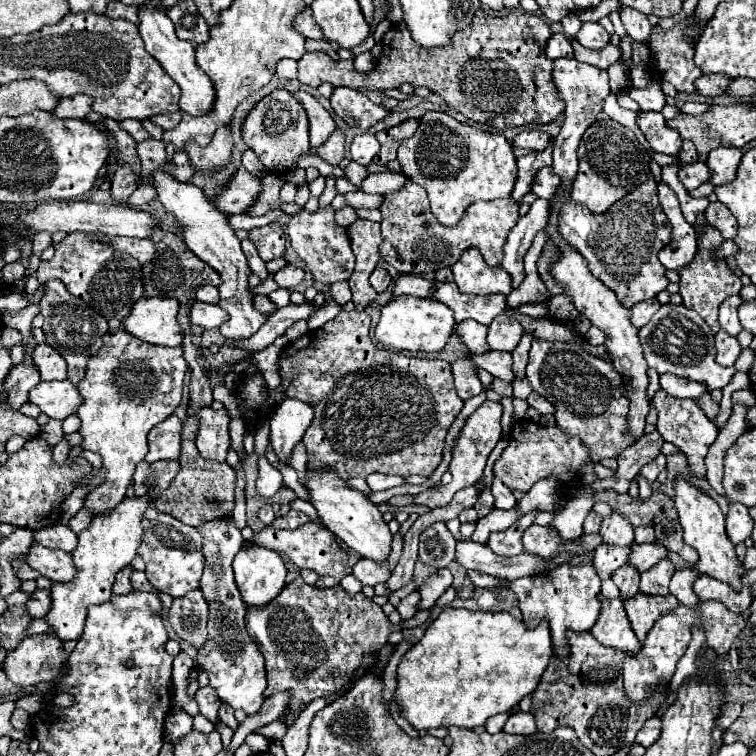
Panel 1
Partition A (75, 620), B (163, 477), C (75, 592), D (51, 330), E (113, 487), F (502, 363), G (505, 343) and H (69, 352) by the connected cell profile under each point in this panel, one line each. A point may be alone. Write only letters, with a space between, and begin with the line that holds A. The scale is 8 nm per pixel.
A C
B
D H
E
F
G

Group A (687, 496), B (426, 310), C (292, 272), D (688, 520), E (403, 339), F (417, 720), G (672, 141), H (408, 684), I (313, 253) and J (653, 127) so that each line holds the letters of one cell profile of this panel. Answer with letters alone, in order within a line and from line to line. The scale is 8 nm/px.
A D
B E
C
F H
G J
I

